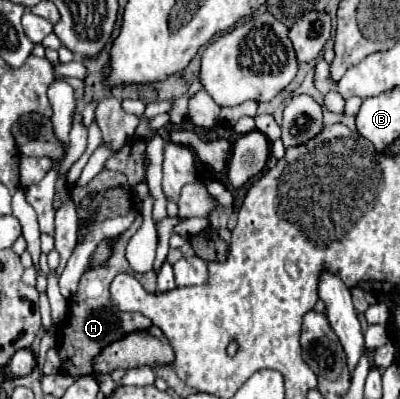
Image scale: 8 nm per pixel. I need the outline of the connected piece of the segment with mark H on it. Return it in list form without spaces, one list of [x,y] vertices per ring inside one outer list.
[[[137,217],[135,223],[119,235],[117,243],[113,245],[113,253],[111,257],[107,259],[105,265],[97,267],[97,269],[91,269],[87,273],[83,273],[81,281],[79,281],[79,291],[69,299],[69,309],[71,309],[71,317],[65,319],[65,323],[61,323],[57,327],[57,351],[59,351],[59,357],[63,361],[63,371],[67,375],[87,375],[93,371],[93,359],[107,347],[111,345],[113,341],[117,339],[123,339],[135,331],[145,331],[151,327],[151,321],[139,313],[123,313],[123,311],[115,311],[115,307],[107,307],[111,305],[111,299],[109,299],[109,285],[111,285],[111,279],[117,275],[117,273],[131,273],[149,293],[155,291],[155,281],[157,281],[157,271],[149,271],[149,273],[135,273],[127,259],[125,259],[125,247],[131,239],[131,235],[141,227],[143,219]]]

